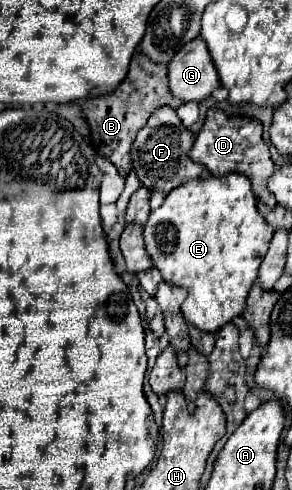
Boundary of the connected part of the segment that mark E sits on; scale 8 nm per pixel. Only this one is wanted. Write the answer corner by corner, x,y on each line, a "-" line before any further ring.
229,173
225,177
191,179
171,191
163,205
151,211
147,223
143,225
143,239
147,253
163,275
163,281
171,285
185,287
189,291
181,305
181,313
187,323
201,331
217,331
245,311
245,299
251,285
257,279
257,269
269,249
273,229
257,211
257,199
251,189
251,181
241,173

